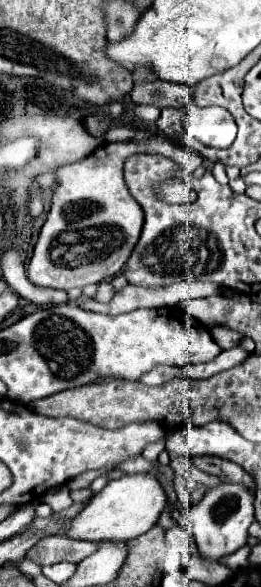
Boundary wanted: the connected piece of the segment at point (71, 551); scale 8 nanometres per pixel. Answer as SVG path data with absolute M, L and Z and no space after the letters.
M60 533L42 539L38 545L42 547L42 559L38 561L38 565L54 565L54 563L62 563L62 561L80 563L82 559L90 557L98 549L98 543L66 539Z

